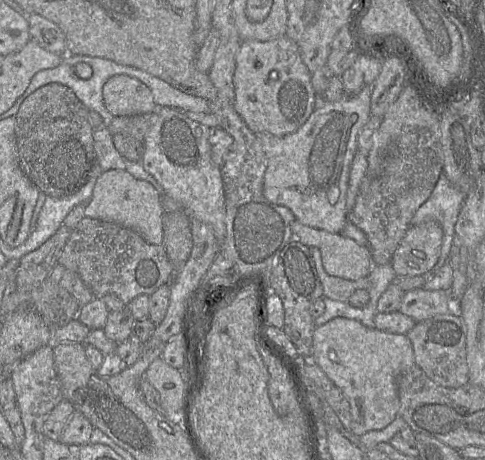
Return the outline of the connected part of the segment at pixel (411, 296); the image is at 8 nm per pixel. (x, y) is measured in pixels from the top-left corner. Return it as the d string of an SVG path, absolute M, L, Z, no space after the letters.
M417 288L404 294L399 312L418 323L436 315L449 314L449 300L450 290Z

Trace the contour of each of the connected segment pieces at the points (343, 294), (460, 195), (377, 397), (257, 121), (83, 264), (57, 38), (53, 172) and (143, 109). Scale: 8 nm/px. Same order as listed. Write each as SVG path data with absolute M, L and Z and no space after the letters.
M308 247L308 249L314 260L316 271L323 287L323 297L339 302L348 302L350 296L356 290L368 290L370 288L368 275L355 281L330 276L324 269L320 250L317 247Z
M442 171L430 197L411 219L410 226L419 225L426 221L436 221L443 230L439 259L429 272L423 274L427 282L434 278L446 262L449 262L455 225L465 198L466 194L454 187Z
M336 317L316 327L311 359L342 391L350 404L351 428L356 436L382 430L394 421L400 409L398 380L415 365L411 341L406 335L368 328L354 319Z
M286 35L271 41L243 40L236 56L233 82L234 109L254 133L267 132L279 137L293 133L307 121L315 109L311 73L302 61L297 44Z
M84 217L72 230L58 264L76 273L95 297L113 294L126 305L140 295L151 295L173 278L173 267L162 245L152 245L133 230Z
M39 14L26 16L31 39L50 52L59 55L68 54L65 34L57 24Z
M49 83L28 95L15 114L18 163L25 176L54 198L78 192L88 181L95 162L89 110L75 93L60 83Z
M127 74L110 77L102 89L104 106L113 117L152 113L156 107L151 90Z

